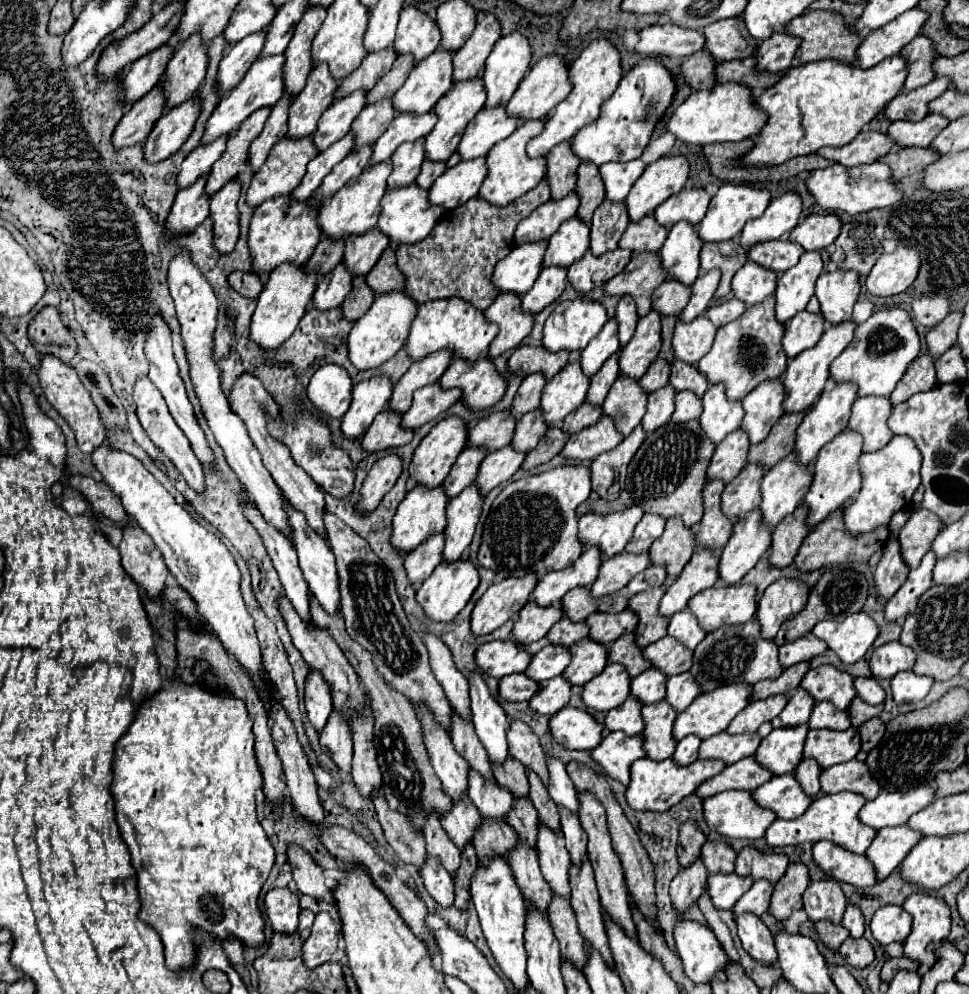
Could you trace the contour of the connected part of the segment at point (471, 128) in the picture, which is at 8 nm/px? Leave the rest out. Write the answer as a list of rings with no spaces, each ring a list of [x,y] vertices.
[[[498,105],[494,109],[482,109],[466,127],[458,153],[460,161],[470,161],[476,157],[486,157],[488,151],[502,139],[510,137],[518,127],[518,121],[514,117],[506,115],[504,105]]]

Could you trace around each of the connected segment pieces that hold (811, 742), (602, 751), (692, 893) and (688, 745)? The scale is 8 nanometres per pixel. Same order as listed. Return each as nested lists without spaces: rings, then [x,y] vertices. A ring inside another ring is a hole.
[[[854,727],[846,731],[818,729],[808,731],[802,759],[816,759],[822,769],[828,769],[832,765],[854,759],[858,751],[860,751],[860,737]]]
[[[612,731],[600,741],[596,749],[590,751],[590,755],[610,779],[628,785],[630,765],[636,759],[642,759],[646,753],[642,749],[642,737],[628,737],[622,731]]]
[[[700,859],[690,867],[678,871],[678,875],[670,885],[670,897],[672,897],[672,907],[676,915],[684,915],[684,911],[688,911],[694,903],[698,903],[706,887],[706,879],[708,879],[708,873]]]
[[[684,737],[678,745],[676,751],[672,755],[676,765],[690,765],[698,759],[698,747],[700,747],[700,739],[698,737]]]

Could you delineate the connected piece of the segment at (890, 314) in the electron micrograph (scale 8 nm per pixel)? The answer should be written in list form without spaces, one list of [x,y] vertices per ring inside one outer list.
[[[900,307],[880,309],[872,313],[870,319],[856,325],[854,339],[830,365],[830,377],[836,383],[854,383],[858,387],[858,397],[888,397],[918,353],[920,339],[908,313]]]

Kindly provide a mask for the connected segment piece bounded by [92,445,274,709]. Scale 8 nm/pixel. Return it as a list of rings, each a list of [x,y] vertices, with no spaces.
[[[100,445],[92,453],[92,463],[102,473],[112,493],[120,497],[128,517],[134,517],[136,523],[152,537],[176,583],[182,585],[196,601],[200,619],[208,623],[210,629],[214,629],[228,655],[234,657],[242,665],[242,669],[252,677],[256,691],[260,693],[260,699],[268,709],[274,697],[274,683],[264,667],[254,621],[246,611],[246,605],[240,595],[240,571],[226,545],[214,533],[196,523],[190,513],[176,503],[176,499],[154,479],[154,475],[136,457]]]

